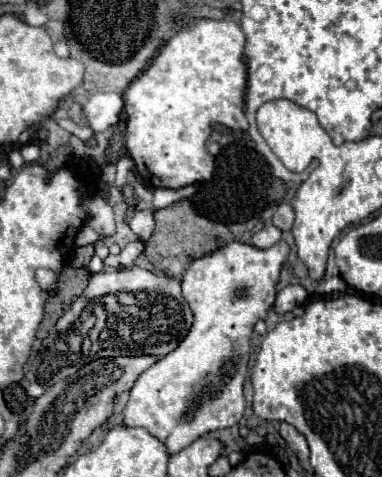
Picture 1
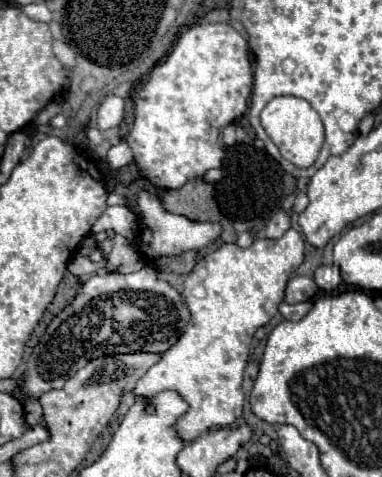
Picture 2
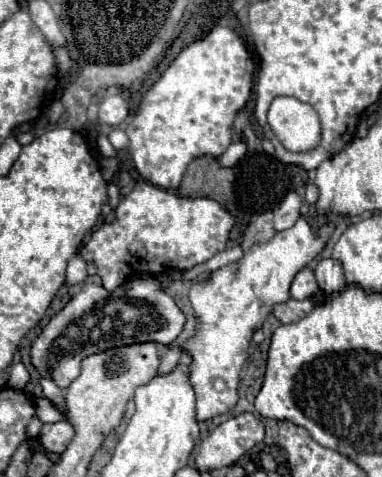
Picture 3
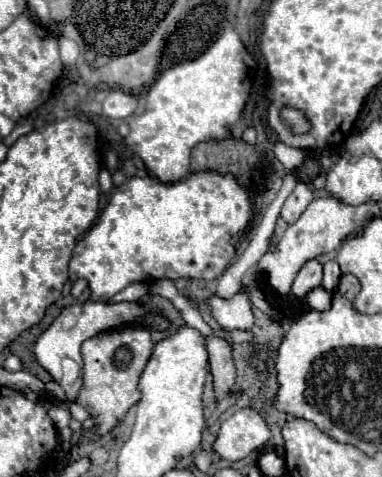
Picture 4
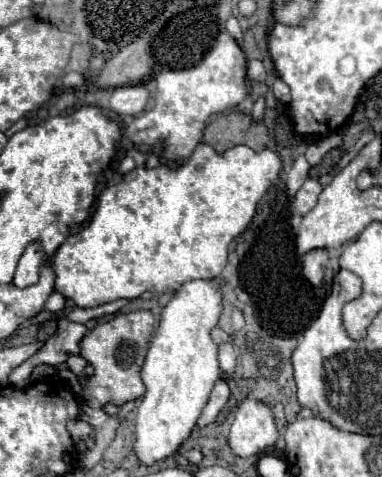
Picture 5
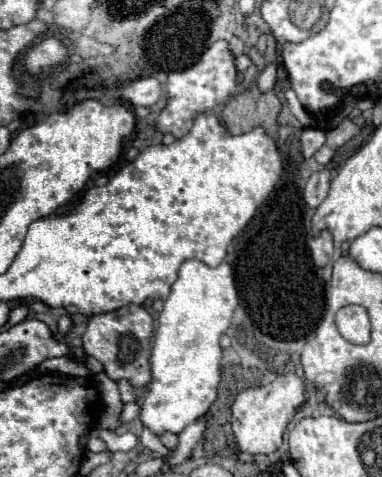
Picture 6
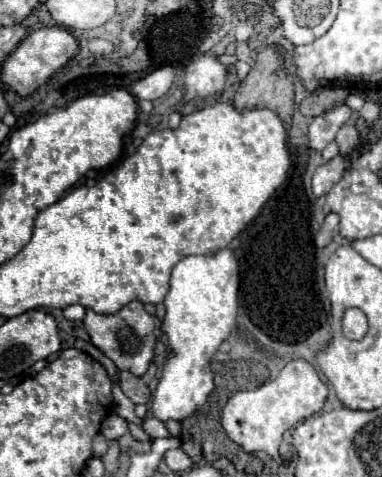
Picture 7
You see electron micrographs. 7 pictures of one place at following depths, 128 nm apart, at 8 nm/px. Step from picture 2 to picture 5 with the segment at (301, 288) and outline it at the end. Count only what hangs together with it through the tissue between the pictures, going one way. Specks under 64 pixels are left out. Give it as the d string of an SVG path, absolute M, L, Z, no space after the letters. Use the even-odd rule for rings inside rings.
M312 250L302 258L302 278L308 280L312 286L320 286L324 278L324 270L328 264L328 252L326 250Z

